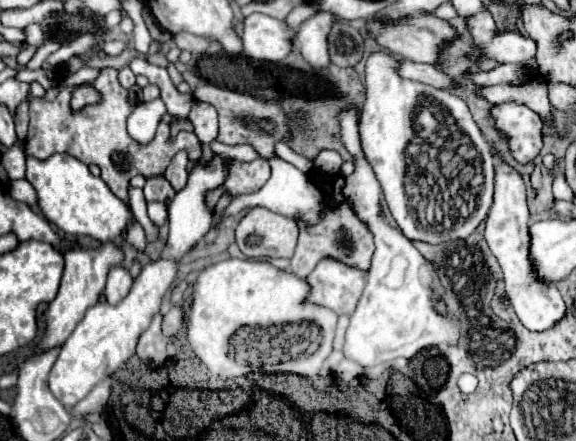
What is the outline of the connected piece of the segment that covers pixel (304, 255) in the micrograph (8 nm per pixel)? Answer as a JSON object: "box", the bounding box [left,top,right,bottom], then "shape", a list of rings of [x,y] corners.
{"box":[290,194,374,278],"shape":[[[336,194],[336,206],[326,204],[326,214],[322,224],[316,224],[314,228],[306,228],[302,222],[298,222],[300,226],[300,238],[298,238],[298,246],[296,246],[296,254],[290,260],[292,272],[300,278],[308,276],[312,272],[312,268],[318,264],[320,258],[336,258],[342,260],[350,266],[358,266],[362,270],[368,270],[372,254],[374,254],[374,240],[370,230],[366,228],[366,224],[362,224],[356,214],[352,212],[350,204]]]}

